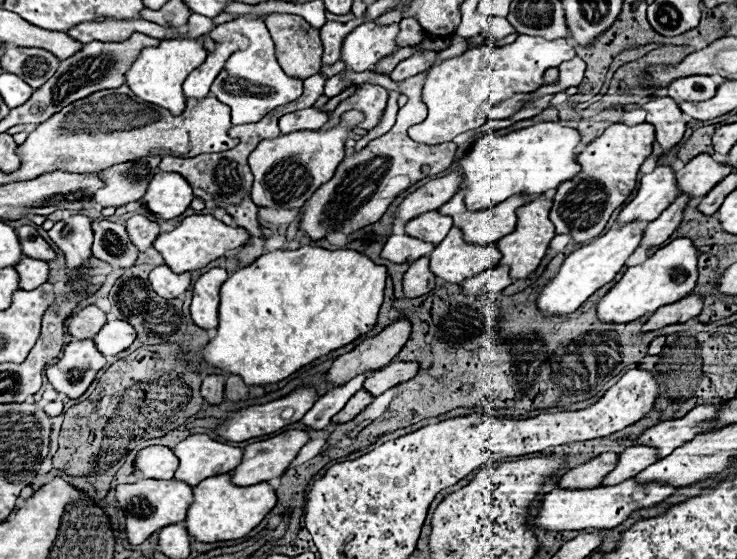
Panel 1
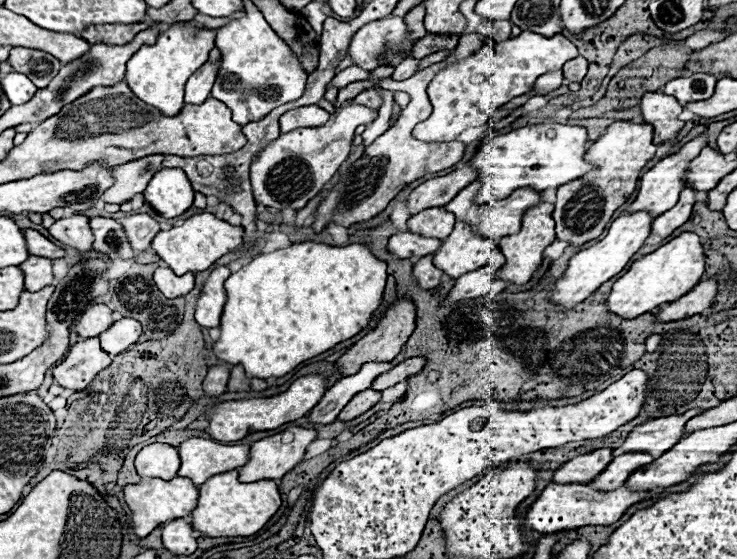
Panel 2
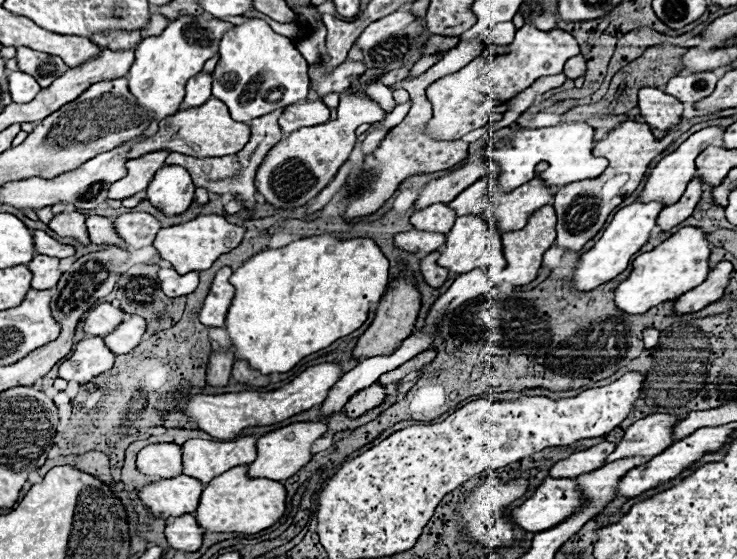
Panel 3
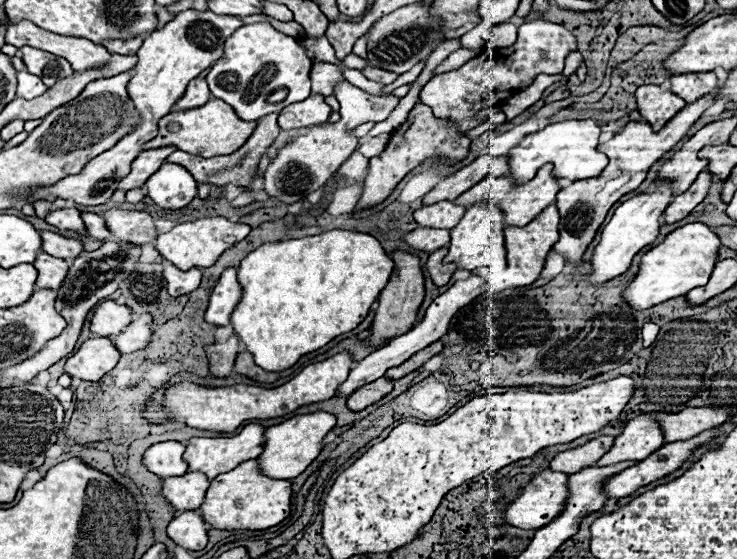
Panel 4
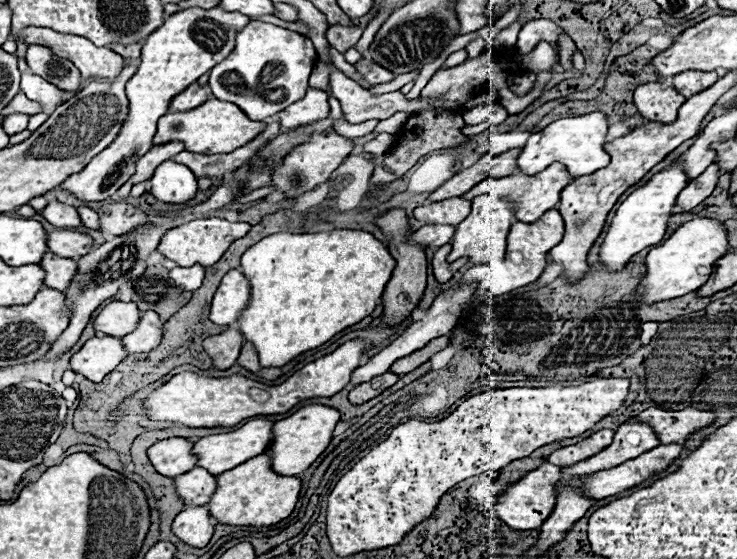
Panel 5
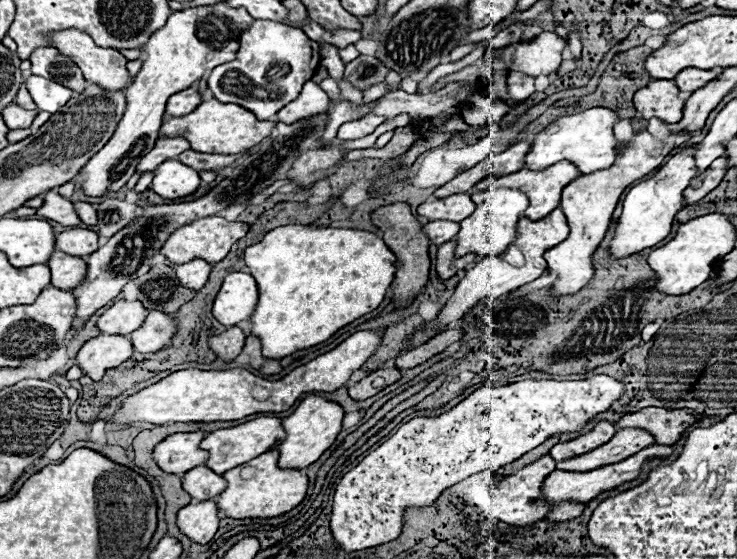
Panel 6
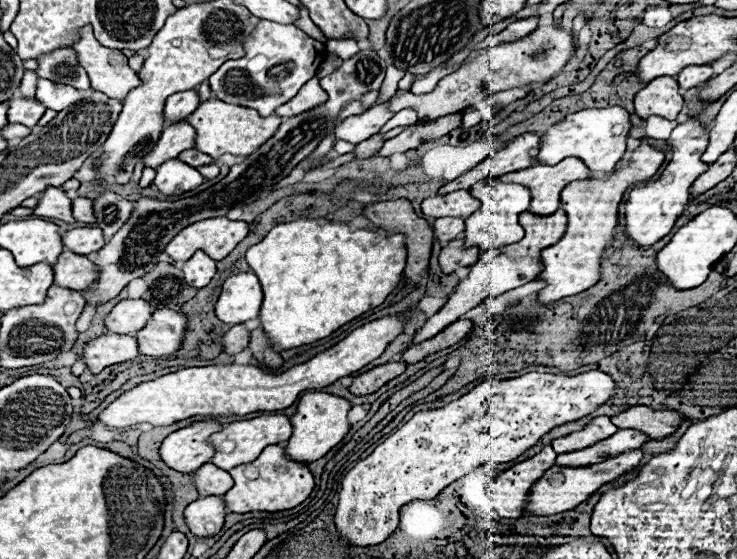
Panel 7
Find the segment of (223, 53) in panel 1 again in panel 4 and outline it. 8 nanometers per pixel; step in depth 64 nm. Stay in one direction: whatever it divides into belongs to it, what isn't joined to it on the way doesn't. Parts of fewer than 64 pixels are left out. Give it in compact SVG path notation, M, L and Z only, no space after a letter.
M196 78L188 84L184 96L176 102L176 110L188 110L188 108L198 108L210 100L210 90L206 80Z

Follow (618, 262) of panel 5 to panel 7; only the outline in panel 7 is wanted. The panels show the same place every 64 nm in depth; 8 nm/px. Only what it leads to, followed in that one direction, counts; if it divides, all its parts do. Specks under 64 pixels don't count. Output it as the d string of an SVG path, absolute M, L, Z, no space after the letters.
M688 116L684 122L680 122L672 130L670 138L666 140L666 150L670 154L670 162L668 162L666 170L662 172L662 176L656 182L636 186L630 192L630 198L626 202L626 210L624 210L626 234L632 240L632 244L650 246L650 244L662 240L672 230L674 220L684 212L686 204L692 198L690 192L692 192L694 180L710 168L710 164L700 160L700 154L708 146L708 134L710 134L710 128L706 126L706 122L700 116Z

